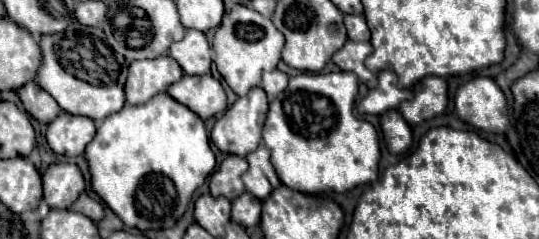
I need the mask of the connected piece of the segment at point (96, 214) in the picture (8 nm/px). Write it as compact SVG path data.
M81 193L81 195L79 195L79 199L71 205L71 209L73 209L73 211L77 211L77 213L87 215L87 217L89 217L89 219L93 219L95 223L99 223L99 221L105 217L103 205L101 205L99 201L91 199L87 193Z

